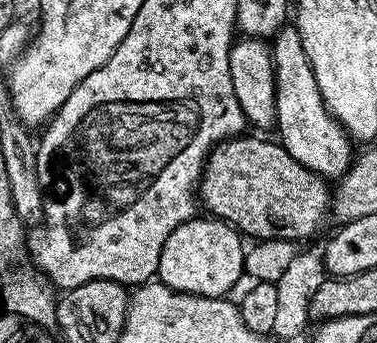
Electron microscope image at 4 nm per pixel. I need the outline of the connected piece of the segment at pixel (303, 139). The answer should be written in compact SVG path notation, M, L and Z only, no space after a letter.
M287 24L274 35L272 53L276 80L277 137L284 149L300 160L300 164L304 164L304 168L321 174L327 180L341 179L352 163L352 139L331 116L330 109L320 96L320 88L316 84L308 52L304 52L297 25Z

